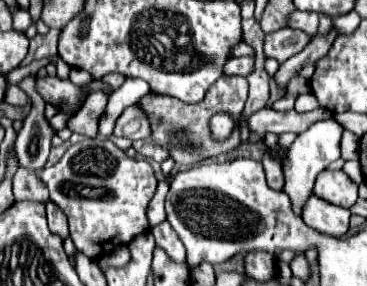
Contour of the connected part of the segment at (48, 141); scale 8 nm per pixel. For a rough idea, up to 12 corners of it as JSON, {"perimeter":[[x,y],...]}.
{"perimeter":[[28,95],[32,109],[18,131],[22,167],[42,169],[52,149],[44,99]]}

